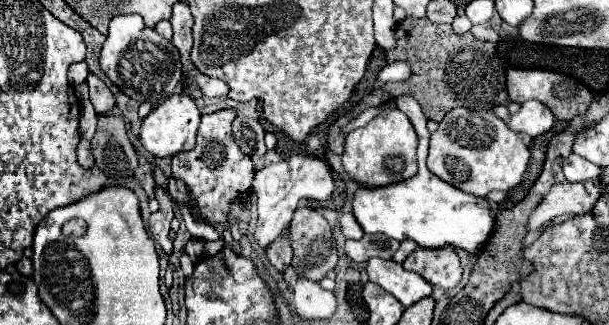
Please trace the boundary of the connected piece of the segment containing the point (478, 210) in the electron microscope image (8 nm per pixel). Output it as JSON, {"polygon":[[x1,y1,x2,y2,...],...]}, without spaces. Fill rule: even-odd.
{"polygon":[[400,96,400,110,406,112,418,137,418,174,412,176,410,180,392,184,392,188,386,186,380,190,364,190,360,186,356,190,354,204,352,204,354,206,352,212,358,220,358,224,362,226,362,230,366,234,378,232,378,234,386,234,388,238,398,240,398,242,414,240,418,246,430,248,430,250,452,246,456,250,468,252,468,256,480,256,486,250,490,236,496,230,496,214,490,208,490,202,486,198,466,194,466,192,446,184,432,172,428,172,426,165,430,141,430,132,426,130,428,120,422,114,422,110,414,98]]}

